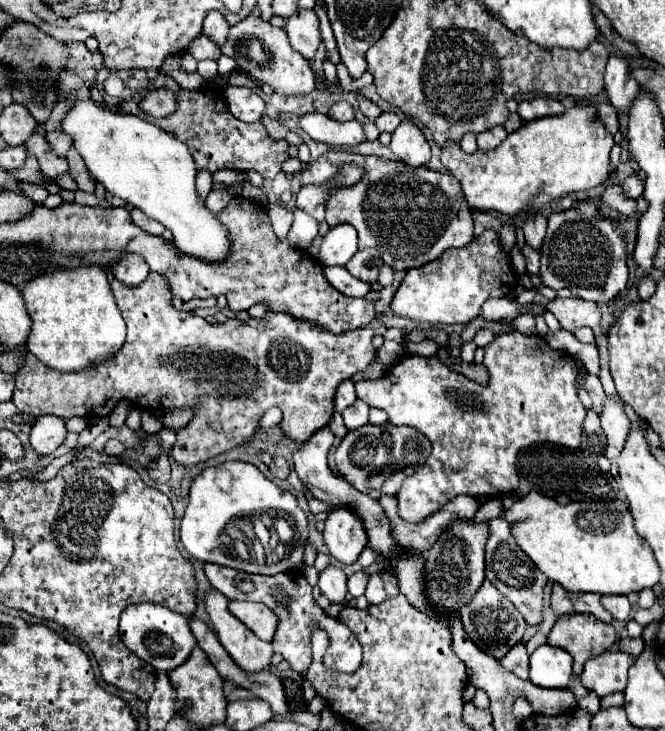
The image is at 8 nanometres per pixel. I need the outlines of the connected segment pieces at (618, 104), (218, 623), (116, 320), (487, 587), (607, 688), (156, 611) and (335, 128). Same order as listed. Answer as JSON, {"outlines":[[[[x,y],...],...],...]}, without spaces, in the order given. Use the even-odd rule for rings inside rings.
{"outlines":[[[[610,55],[606,65],[606,75],[604,75],[604,91],[618,113],[630,115],[630,109],[638,97],[640,87],[636,79],[630,75],[624,57]]],[[[216,589],[208,591],[204,597],[206,613],[214,625],[220,643],[244,671],[252,673],[268,667],[274,653],[272,643],[260,641],[238,617],[230,613],[228,603],[230,601]]],[[[100,267],[46,273],[26,283],[22,297],[32,319],[28,351],[50,369],[62,373],[80,371],[112,359],[124,345],[126,323],[114,303],[106,271]]],[[[484,581],[474,599],[466,607],[462,607],[462,625],[472,643],[484,653],[492,655],[494,659],[502,659],[514,643],[522,641],[526,629],[526,621],[520,615],[520,611],[490,581]]],[[[606,651],[596,659],[590,659],[584,665],[584,673],[580,675],[582,685],[594,691],[598,697],[606,697],[610,693],[624,691],[626,673],[634,665],[636,657],[622,651]]],[[[138,603],[130,605],[120,615],[120,637],[124,645],[136,653],[142,661],[150,663],[156,671],[172,671],[180,667],[196,647],[196,639],[190,629],[188,617],[170,611],[158,603]]],[[[306,113],[298,119],[298,127],[304,129],[314,141],[326,143],[326,145],[356,145],[364,141],[362,123],[358,121],[346,121],[338,123],[332,121],[324,113]]]]}

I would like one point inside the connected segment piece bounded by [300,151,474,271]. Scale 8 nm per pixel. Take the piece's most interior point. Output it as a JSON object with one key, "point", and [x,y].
{"point":[410,216]}

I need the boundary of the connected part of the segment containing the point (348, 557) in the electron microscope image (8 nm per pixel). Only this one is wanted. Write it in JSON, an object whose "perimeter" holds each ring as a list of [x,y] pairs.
{"perimeter":[[[348,505],[334,507],[324,523],[324,541],[330,555],[342,563],[354,563],[368,543],[366,527]]]}

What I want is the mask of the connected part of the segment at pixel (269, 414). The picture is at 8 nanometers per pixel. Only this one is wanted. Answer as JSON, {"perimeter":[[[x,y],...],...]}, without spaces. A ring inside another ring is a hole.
{"perimeter":[[[270,409],[270,411],[266,411],[264,417],[260,419],[260,429],[262,429],[264,433],[268,433],[268,429],[272,429],[280,419],[282,419],[282,413],[276,411],[276,409]]]}

